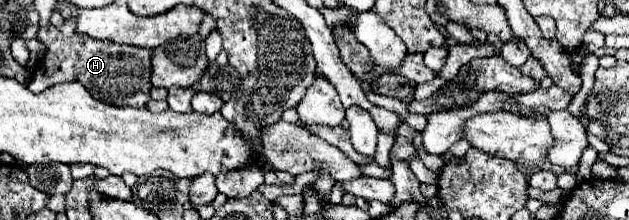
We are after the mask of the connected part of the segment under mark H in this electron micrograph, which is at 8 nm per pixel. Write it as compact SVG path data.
M73 20L63 22L59 28L55 26L39 28L37 40L45 44L47 54L41 66L33 72L33 78L29 80L29 90L43 92L57 82L79 80L93 94L93 98L105 104L143 108L149 102L149 90L151 90L149 74L151 74L153 50L113 44L105 40L93 40L89 36L75 34L73 28L75 28Z

